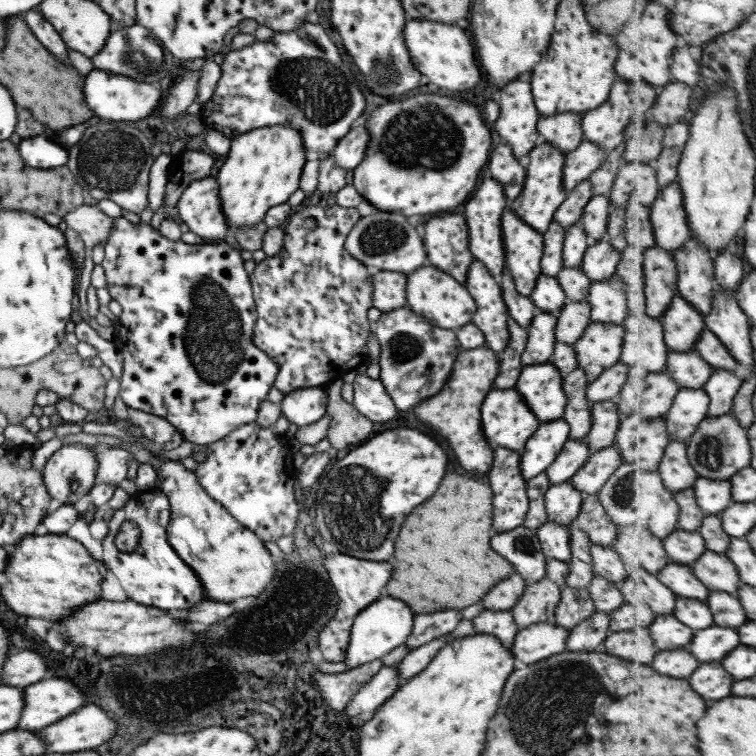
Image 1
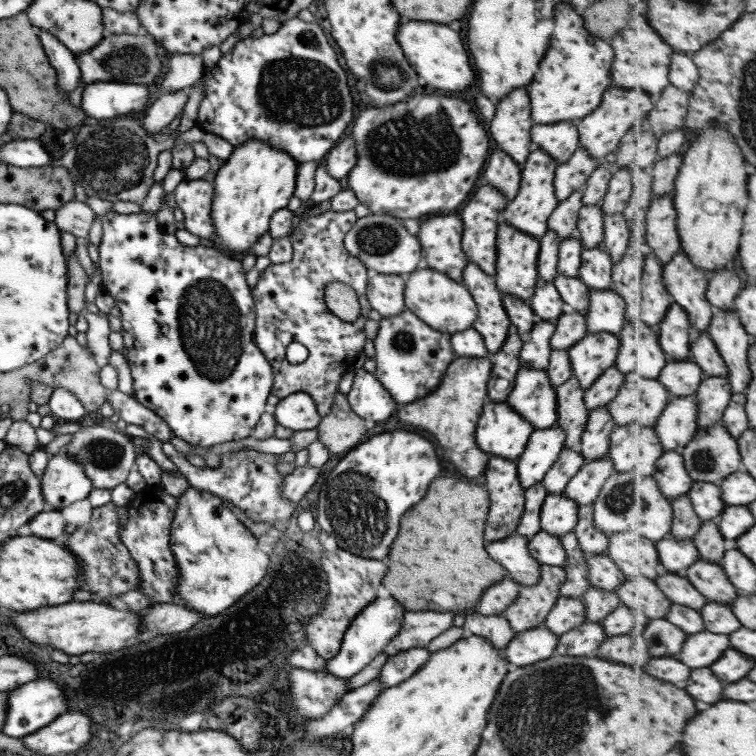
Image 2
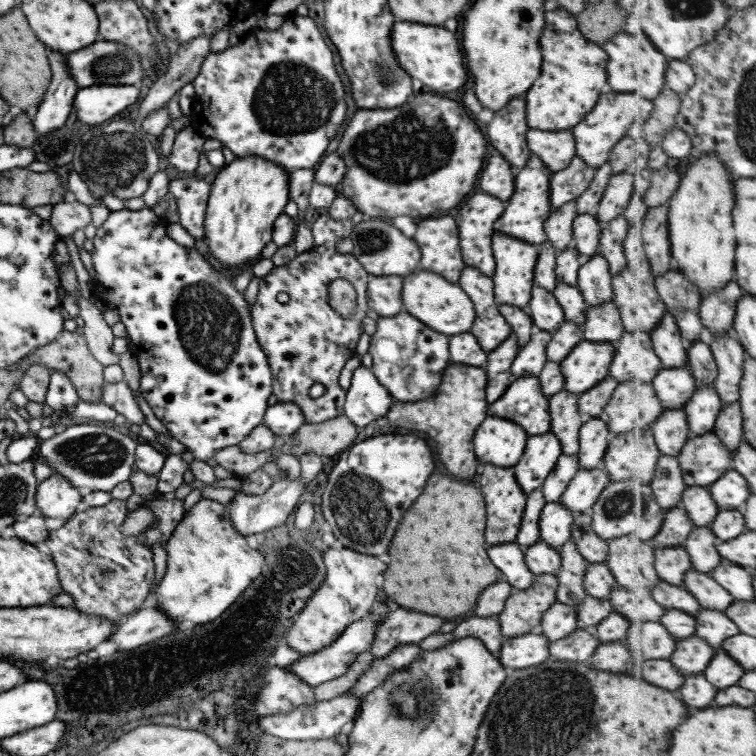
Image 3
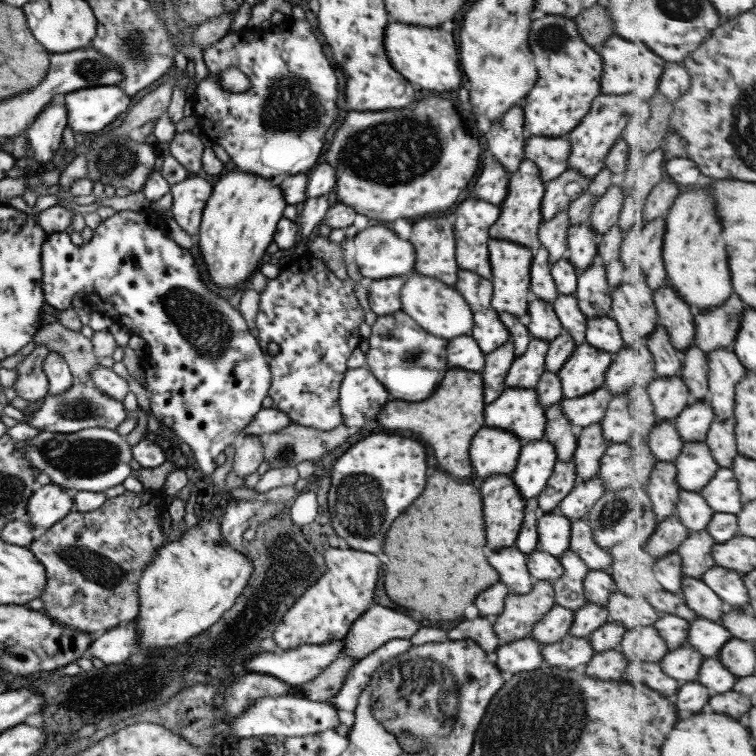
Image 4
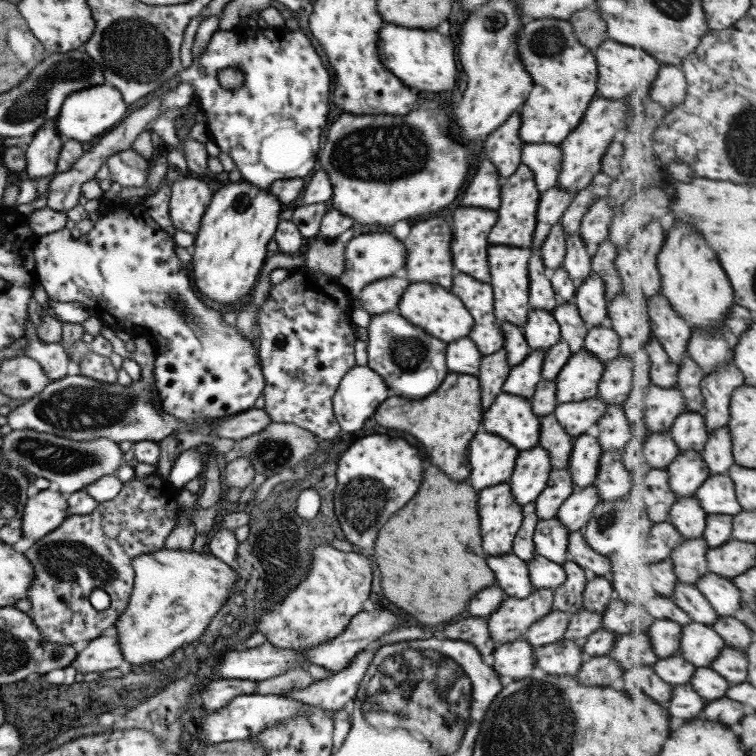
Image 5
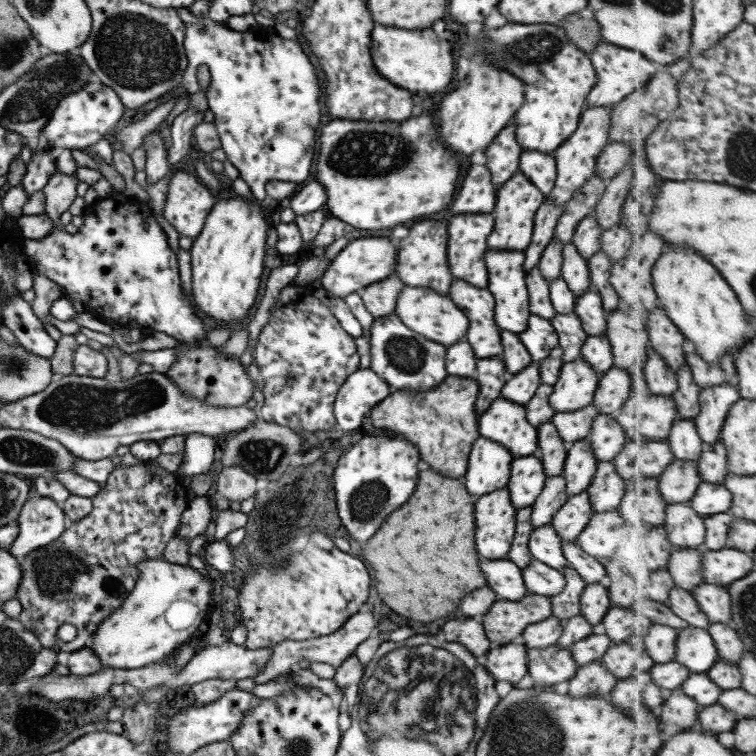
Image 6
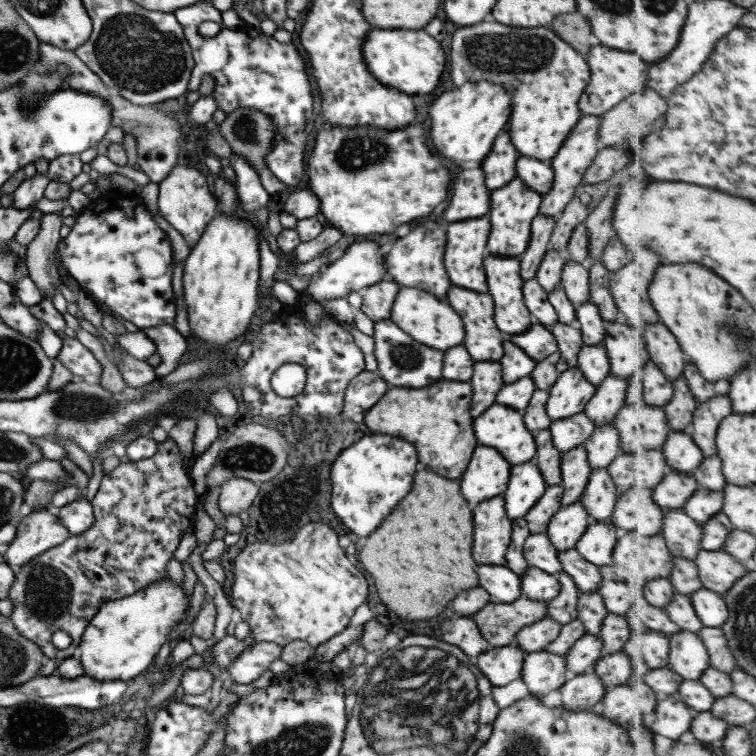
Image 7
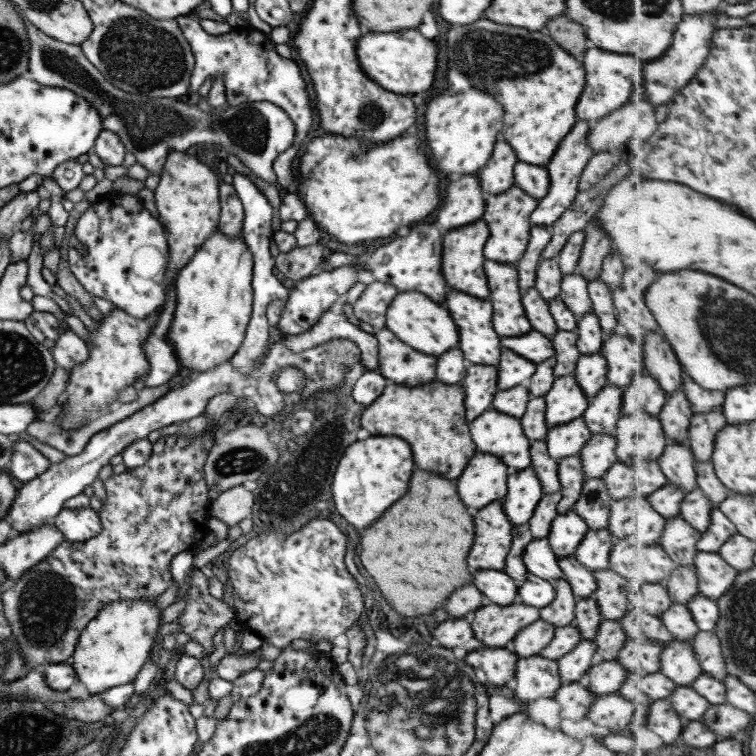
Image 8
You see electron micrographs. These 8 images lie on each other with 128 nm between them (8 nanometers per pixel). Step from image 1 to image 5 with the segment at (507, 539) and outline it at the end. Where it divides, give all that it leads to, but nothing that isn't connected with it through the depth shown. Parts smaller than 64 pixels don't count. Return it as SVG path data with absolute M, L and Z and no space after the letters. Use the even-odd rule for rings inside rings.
M513 553L487 556L487 566L493 570L499 588L507 596L523 599L532 591L526 562Z

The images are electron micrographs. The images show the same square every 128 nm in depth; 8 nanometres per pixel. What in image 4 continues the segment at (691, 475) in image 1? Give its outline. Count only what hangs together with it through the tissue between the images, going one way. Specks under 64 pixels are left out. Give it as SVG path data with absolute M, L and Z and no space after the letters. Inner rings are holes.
M658 461L651 480L645 485L652 498L659 522L676 514L682 488L677 481L677 468L669 461Z

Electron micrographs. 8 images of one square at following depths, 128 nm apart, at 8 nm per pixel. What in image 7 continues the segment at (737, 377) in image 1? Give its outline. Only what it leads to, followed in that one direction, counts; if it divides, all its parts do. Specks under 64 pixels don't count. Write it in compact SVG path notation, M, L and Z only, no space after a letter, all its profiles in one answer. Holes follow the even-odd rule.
M690 430L669 433L665 444L665 456L670 468L681 474L694 474L706 457L693 440Z

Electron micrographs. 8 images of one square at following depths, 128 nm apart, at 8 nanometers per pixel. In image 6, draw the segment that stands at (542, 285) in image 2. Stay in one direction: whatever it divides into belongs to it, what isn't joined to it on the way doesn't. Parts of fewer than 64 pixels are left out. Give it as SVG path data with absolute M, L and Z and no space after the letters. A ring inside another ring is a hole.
M536 314L528 316L525 330L518 337L533 362L545 358L558 345L558 336L550 320Z

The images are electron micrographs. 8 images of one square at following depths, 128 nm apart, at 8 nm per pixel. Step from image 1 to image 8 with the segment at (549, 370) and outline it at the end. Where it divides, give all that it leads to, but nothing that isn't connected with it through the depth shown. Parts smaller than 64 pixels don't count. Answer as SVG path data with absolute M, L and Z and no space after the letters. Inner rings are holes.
M489 408L468 422L468 431L477 451L496 456L510 471L530 467L530 443L521 430L519 418Z

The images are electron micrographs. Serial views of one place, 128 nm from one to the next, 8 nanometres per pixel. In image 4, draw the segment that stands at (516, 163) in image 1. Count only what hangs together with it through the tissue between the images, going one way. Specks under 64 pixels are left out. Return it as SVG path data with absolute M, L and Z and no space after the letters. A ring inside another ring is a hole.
M485 156L481 160L481 172L475 178L473 194L475 198L481 198L489 204L501 204L507 192L508 177L505 169L493 158Z

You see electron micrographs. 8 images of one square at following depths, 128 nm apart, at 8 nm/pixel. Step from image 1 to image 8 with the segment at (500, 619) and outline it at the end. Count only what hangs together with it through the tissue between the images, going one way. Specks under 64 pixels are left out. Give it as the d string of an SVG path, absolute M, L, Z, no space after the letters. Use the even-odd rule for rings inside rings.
M463 620L441 622L433 630L433 638L437 638L437 642L445 648L463 648L465 652L471 652L481 646L481 642L473 636L469 624Z

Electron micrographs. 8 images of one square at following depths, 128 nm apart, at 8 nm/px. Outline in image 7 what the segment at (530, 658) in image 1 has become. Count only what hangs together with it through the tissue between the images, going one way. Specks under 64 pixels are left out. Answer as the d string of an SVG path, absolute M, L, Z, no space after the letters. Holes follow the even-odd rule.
M515 646L491 648L477 658L477 668L493 686L505 686L507 682L519 678L523 666L523 652Z

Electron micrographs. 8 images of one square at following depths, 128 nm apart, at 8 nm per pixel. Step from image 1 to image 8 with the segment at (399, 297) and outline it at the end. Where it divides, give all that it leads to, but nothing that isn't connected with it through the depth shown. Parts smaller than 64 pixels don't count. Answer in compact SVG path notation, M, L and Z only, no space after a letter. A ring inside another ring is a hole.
M366 280L363 292L352 304L355 318L370 324L374 331L383 328L387 307L396 294L397 290L390 284Z

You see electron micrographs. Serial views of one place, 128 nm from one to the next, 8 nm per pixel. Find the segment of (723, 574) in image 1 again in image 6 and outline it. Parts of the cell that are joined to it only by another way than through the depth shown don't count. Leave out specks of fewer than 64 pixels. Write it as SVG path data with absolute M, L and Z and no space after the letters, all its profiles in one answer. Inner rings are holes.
M675 587L670 592L669 605L675 614L683 617L691 626L708 629L711 626L711 619L703 612L699 602L695 600L692 591L681 587Z

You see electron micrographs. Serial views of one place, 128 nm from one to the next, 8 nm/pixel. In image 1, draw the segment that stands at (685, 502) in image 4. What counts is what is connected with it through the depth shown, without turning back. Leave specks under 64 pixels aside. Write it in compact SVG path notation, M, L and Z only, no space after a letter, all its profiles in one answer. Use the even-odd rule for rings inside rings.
M700 478L693 487L699 506L706 515L721 516L734 503L730 480Z

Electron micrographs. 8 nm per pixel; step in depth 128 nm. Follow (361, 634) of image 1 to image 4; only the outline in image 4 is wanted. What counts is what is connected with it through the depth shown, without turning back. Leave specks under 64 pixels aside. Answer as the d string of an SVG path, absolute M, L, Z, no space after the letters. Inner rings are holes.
M343 639L316 645L301 645L297 648L289 648L287 650L276 647L275 651L263 651L250 658L245 663L245 672L270 674L282 680L287 685L299 688L300 684L305 684L305 682L309 682L309 680L315 678L317 674L321 674L322 670L325 670L340 655L343 647Z

